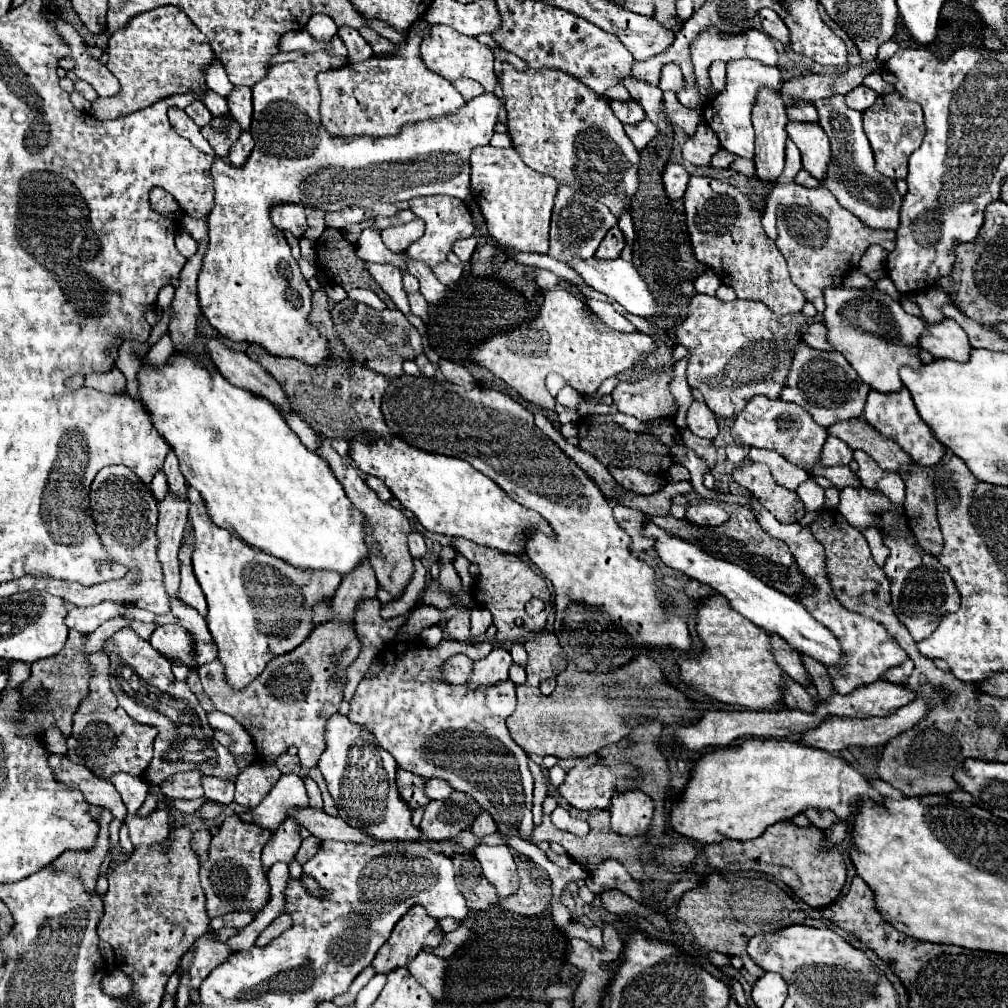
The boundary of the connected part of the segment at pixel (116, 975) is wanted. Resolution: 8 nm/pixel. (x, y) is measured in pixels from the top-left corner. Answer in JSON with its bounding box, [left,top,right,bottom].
[104,969,134,995]

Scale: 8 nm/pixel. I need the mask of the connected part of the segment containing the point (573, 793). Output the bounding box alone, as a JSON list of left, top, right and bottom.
[558,761,636,811]

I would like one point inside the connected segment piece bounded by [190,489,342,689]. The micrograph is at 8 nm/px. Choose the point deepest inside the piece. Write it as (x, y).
(259, 607)

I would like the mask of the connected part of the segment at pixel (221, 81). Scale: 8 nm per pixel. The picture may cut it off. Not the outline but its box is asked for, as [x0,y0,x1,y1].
[206,59,234,97]

